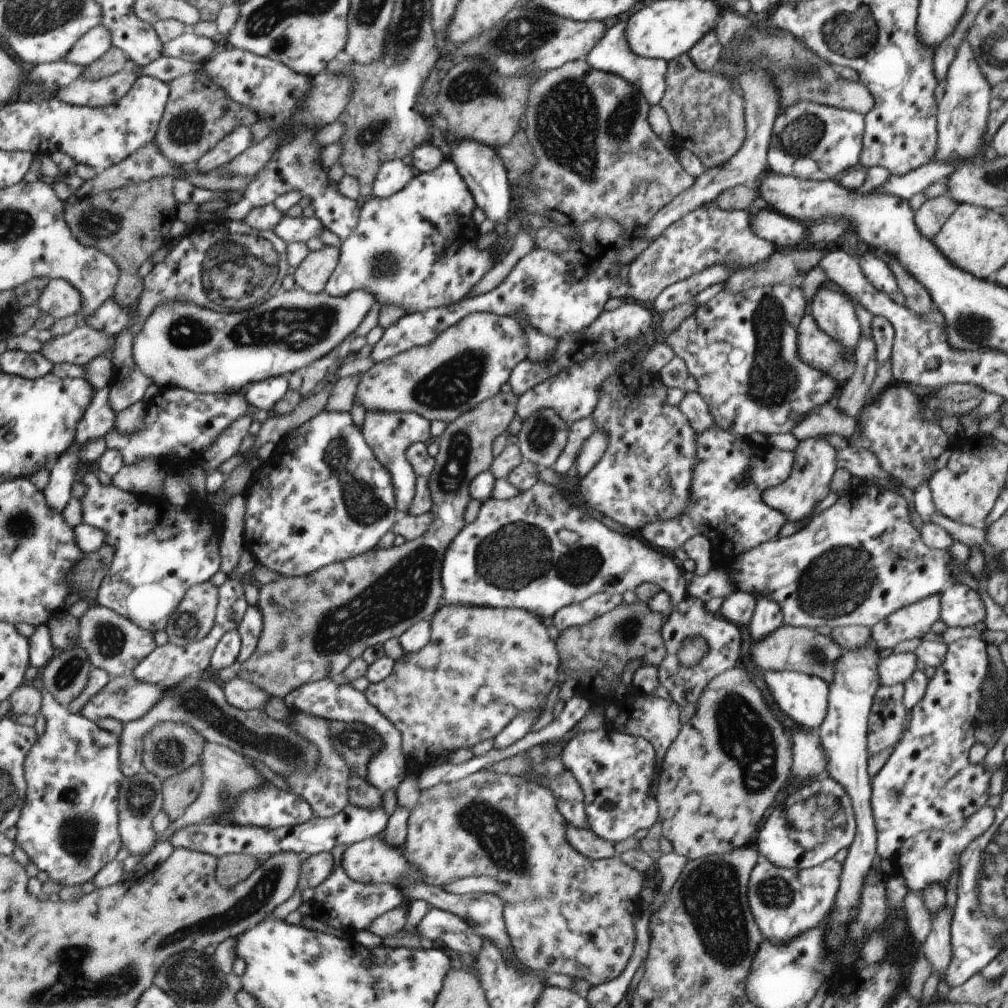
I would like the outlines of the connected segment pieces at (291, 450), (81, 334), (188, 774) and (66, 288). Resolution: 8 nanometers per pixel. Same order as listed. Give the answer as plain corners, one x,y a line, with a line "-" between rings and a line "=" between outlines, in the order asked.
324,409
302,424
300,428
293,430
290,434
286,434
280,442
276,443
272,456
268,458
268,461
264,462
244,493
246,498
246,514
244,519
245,549
252,553
257,563
263,564
268,570
274,570
274,572
278,572
284,577
306,576
329,564
342,562
349,558
366,554
369,550
376,549
380,538
391,530
399,517
399,511
396,510
396,494
394,494
392,476
386,470
386,466
382,466
378,462
378,458
374,456
372,449
365,441
362,430
354,424
352,416
348,411
331,412
=
80,323
70,334
51,337
43,342
39,353
52,364
86,366
96,356
110,355
116,346
116,336
=
200,763
192,765
176,776
164,781
164,809
170,820
178,820
186,809
198,798
202,788
=
53,278
42,290
36,305
40,312
54,316
55,320
77,315
82,308
82,296
71,282
63,278

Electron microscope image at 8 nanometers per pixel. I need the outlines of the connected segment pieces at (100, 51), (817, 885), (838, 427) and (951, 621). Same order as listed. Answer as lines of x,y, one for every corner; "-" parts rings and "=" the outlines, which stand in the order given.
101,24
89,30
74,48
68,52
65,60
87,67
92,62
96,62
105,52
113,46
110,38
110,28
104,28
=
761,858
750,873
747,897
763,940
784,944
790,938
820,926
834,906
834,898
840,886
840,874
842,863
833,859
809,869
796,870
774,866
766,858
=
836,393
828,404
816,406
816,410
812,410
791,433
798,442
804,442
804,440
816,438
816,436
838,434
850,445
850,438
854,436
856,427
855,418
850,418
838,410
838,393
=
956,583
941,592
940,600
940,620
946,626
982,629
987,610
974,588

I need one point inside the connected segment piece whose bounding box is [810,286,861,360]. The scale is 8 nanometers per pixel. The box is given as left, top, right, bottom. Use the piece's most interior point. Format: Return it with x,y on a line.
834,313

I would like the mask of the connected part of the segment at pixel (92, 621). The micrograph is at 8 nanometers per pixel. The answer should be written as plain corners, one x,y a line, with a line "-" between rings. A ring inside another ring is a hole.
99,603
88,608
79,618
77,645
86,652
91,666
105,670
110,678
116,678
134,670
138,663
156,648
154,632
136,626
125,616

